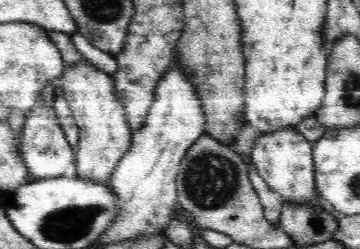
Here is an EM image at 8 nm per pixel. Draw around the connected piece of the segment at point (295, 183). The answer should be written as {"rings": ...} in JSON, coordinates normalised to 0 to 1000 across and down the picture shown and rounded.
{"rings":[[[792,510],[792,518],[764,518],[764,534],[717,534],[714,558],[708,558],[708,590],[697,598],[694,627],[703,675],[719,691],[739,743],[781,787],[789,815],[817,815],[819,823],[864,823],[864,815],[878,815],[878,823],[892,831],[914,831],[886,791],[881,763],[875,763],[869,594],[872,578],[853,566],[817,510]]]}

